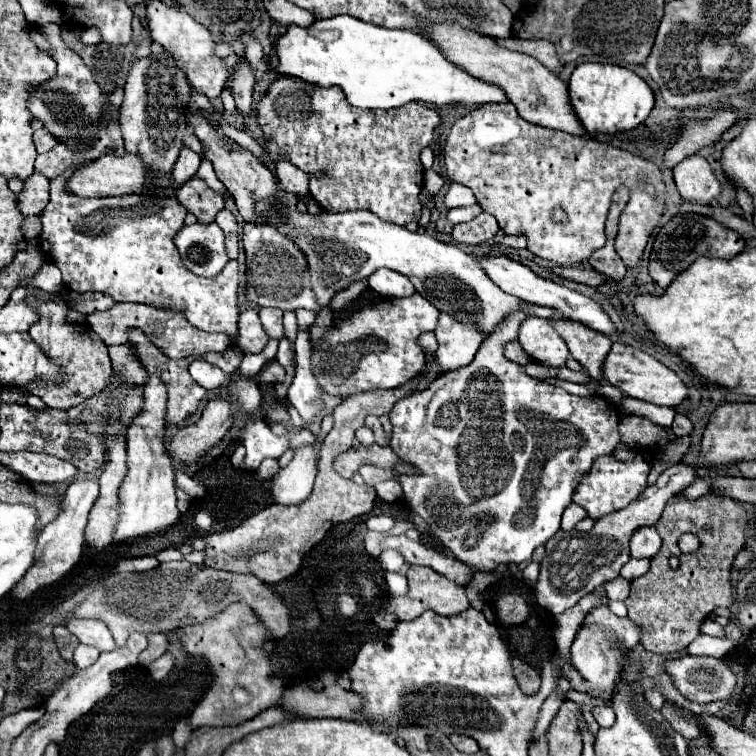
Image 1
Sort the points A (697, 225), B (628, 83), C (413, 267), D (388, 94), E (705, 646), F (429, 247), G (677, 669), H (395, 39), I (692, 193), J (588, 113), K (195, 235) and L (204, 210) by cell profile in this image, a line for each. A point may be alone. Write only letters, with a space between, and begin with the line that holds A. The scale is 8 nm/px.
A
B J
C F
D H
E
G
I
K
L

